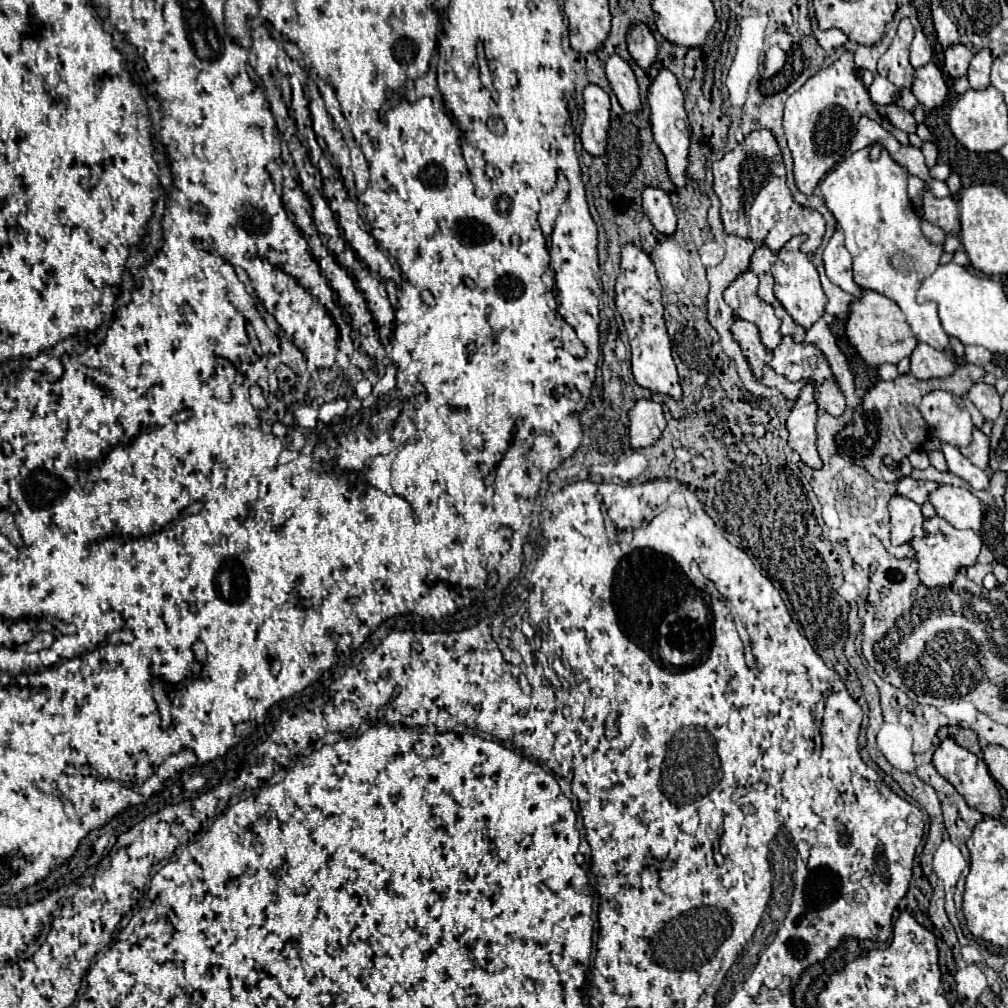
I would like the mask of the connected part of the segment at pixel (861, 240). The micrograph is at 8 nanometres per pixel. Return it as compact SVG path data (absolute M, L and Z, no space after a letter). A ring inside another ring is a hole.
M871 147L855 151L825 175L821 181L825 205L845 233L845 247L853 255L855 283L893 299L905 313L917 341L945 351L949 337L941 327L937 309L921 307L915 301L915 289L939 267L943 247L929 243L921 233L921 221L907 197L909 171L887 151L881 151L879 159L867 159L869 151Z

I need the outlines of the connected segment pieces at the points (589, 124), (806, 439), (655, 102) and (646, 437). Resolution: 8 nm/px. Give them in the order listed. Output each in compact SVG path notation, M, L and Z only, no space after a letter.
M587 85L583 99L585 99L583 105L585 123L581 129L583 149L591 155L603 155L607 149L607 133L611 123L609 95L597 85Z
M807 383L803 387L803 393L797 397L795 407L791 409L791 415L787 419L787 431L789 431L789 447L799 453L803 463L807 463L813 469L819 469L823 465L815 445L817 441L815 423L817 423L819 405L813 393L815 393L815 383Z
M661 69L659 75L655 77L655 81L649 87L647 101L649 101L649 109L651 109L653 137L655 137L655 143L659 145L659 149L661 149L661 153L667 159L669 179L673 181L675 187L685 187L687 185L685 169L687 169L687 163L689 163L687 155L689 155L689 135L691 135L691 131L689 131L687 113L685 113L685 107L683 107L683 93L677 85L677 77L671 71Z
M641 399L635 403L635 407L629 411L631 419L631 447L643 449L651 447L659 441L663 429L665 429L665 417L659 403L651 403L647 399Z

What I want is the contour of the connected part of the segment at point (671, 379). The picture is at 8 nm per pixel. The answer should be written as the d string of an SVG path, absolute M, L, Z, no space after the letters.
M625 245L621 251L621 273L615 283L615 303L623 317L629 345L631 345L631 369L635 383L661 395L669 395L671 399L679 401L683 397L679 375L671 357L671 341L667 335L665 319L663 319L663 305L661 305L661 283L657 279L655 267L651 259L635 245Z

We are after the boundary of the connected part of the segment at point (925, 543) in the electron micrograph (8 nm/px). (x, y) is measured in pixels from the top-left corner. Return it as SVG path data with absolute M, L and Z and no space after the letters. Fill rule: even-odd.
M933 517L925 521L925 529L929 531L927 537L913 539L911 545L915 547L917 563L919 563L919 577L927 587L937 585L951 585L959 567L971 567L977 561L981 551L981 537L971 529L955 529L941 517Z

